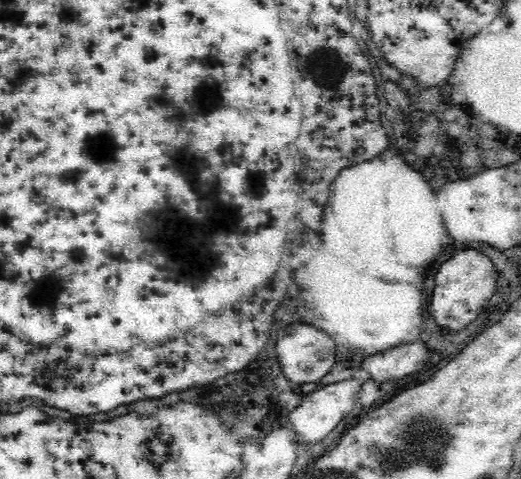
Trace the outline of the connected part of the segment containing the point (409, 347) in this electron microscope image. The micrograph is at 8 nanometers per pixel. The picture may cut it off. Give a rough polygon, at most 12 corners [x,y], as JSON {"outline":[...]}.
{"outline":[[414,339],[370,356],[362,368],[384,382],[420,370],[428,348]]}

